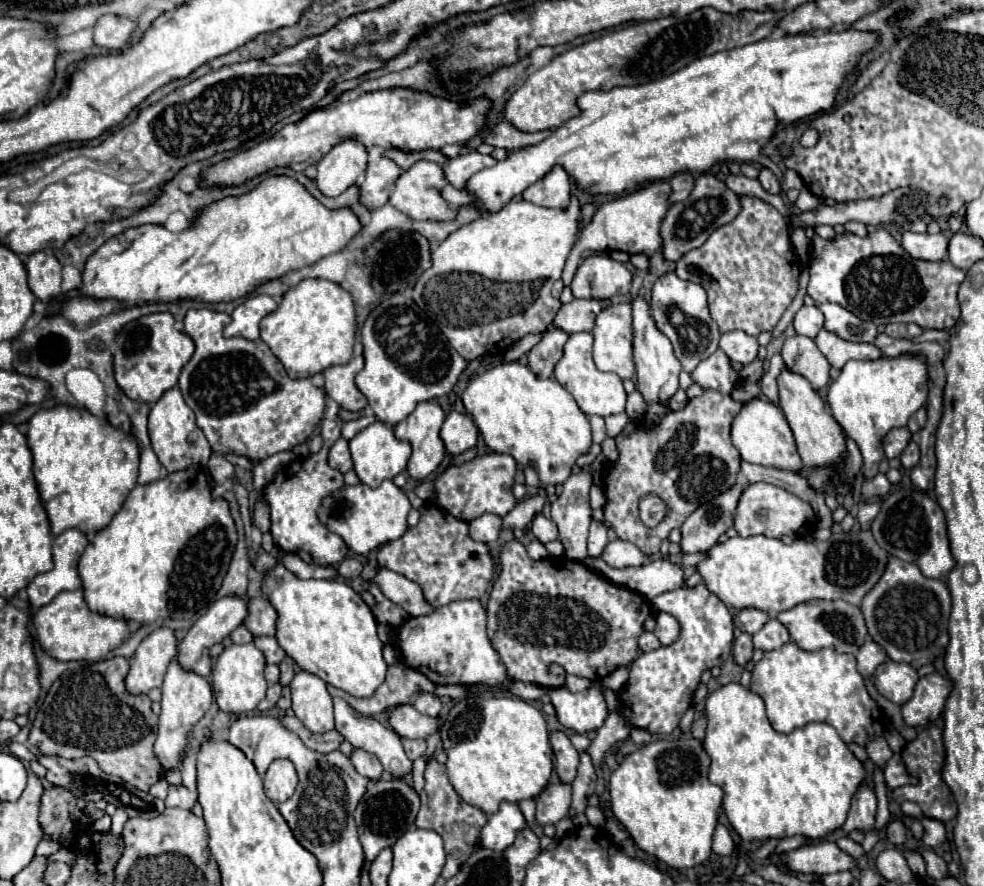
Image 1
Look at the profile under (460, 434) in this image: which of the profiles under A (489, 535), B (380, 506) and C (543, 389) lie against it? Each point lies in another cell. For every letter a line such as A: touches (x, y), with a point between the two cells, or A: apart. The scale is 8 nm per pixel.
A: apart
B: apart
C: touches (473, 422)

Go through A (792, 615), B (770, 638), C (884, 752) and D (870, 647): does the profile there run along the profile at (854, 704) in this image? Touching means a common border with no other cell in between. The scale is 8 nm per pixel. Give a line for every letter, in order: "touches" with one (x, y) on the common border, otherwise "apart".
A: touches (821, 649)
B: touches (777, 648)
C: touches (871, 738)
D: touches (857, 668)

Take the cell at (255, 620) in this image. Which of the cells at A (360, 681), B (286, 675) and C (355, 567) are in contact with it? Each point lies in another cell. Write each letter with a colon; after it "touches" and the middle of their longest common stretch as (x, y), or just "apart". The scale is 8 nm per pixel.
A: touches (277, 615)
B: apart
C: apart

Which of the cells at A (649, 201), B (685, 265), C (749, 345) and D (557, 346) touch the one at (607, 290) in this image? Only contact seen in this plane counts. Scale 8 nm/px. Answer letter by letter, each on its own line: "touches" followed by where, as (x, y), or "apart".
A: touches (582, 260)
B: apart
C: apart
D: apart

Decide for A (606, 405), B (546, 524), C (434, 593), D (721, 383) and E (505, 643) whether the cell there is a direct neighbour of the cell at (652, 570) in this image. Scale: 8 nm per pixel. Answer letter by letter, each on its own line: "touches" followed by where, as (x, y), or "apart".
A: apart
B: apart
C: apart
D: apart
E: touches (615, 582)

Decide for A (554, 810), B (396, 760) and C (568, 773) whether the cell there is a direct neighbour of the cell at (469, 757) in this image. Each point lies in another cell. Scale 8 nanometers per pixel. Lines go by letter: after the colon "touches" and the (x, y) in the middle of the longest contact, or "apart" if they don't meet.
A: touches (542, 790)
B: apart
C: touches (552, 753)

